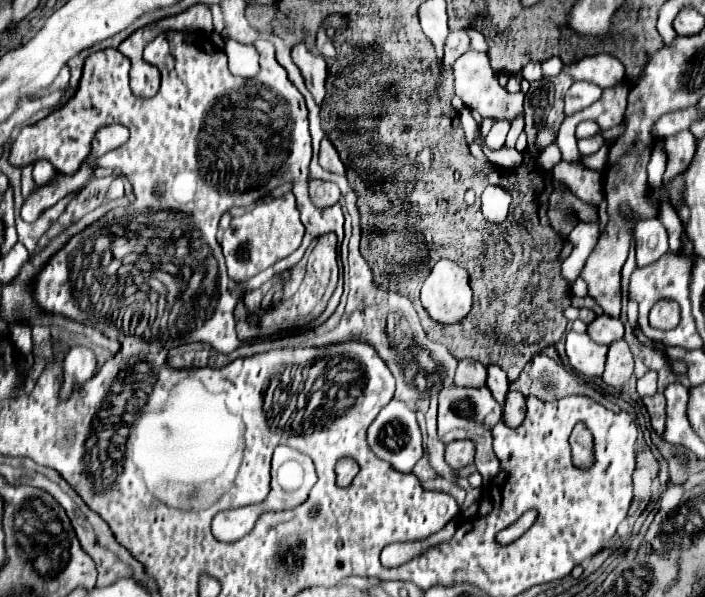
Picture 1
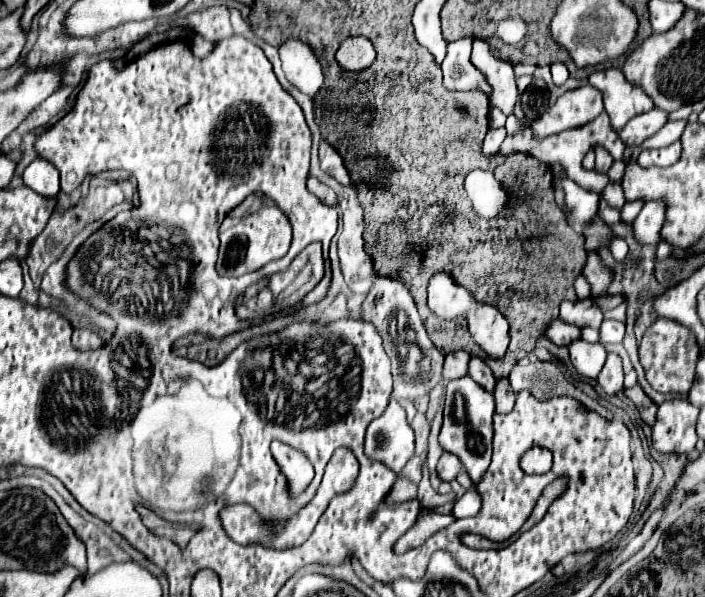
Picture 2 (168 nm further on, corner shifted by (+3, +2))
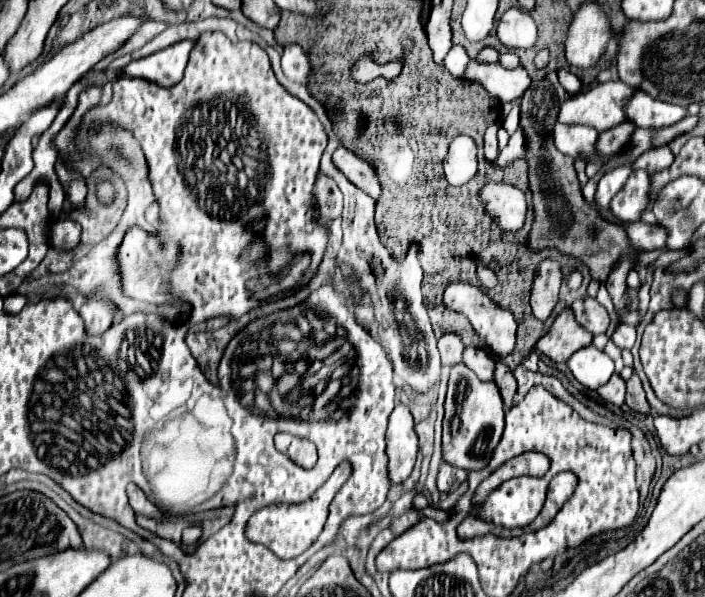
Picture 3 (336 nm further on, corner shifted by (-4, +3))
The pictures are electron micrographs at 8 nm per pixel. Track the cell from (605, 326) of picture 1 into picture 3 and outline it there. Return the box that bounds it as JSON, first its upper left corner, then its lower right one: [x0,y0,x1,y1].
[611,323,635,349]

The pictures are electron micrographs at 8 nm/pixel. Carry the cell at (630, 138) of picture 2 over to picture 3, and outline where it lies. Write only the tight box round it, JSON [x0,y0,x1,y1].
[597,121,637,155]

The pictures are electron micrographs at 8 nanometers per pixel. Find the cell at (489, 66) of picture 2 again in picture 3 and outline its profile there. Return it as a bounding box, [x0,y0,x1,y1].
[475,47,501,63]

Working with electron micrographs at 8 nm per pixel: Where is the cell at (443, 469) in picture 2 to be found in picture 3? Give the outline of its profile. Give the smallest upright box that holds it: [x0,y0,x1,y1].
[437,463,455,493]

